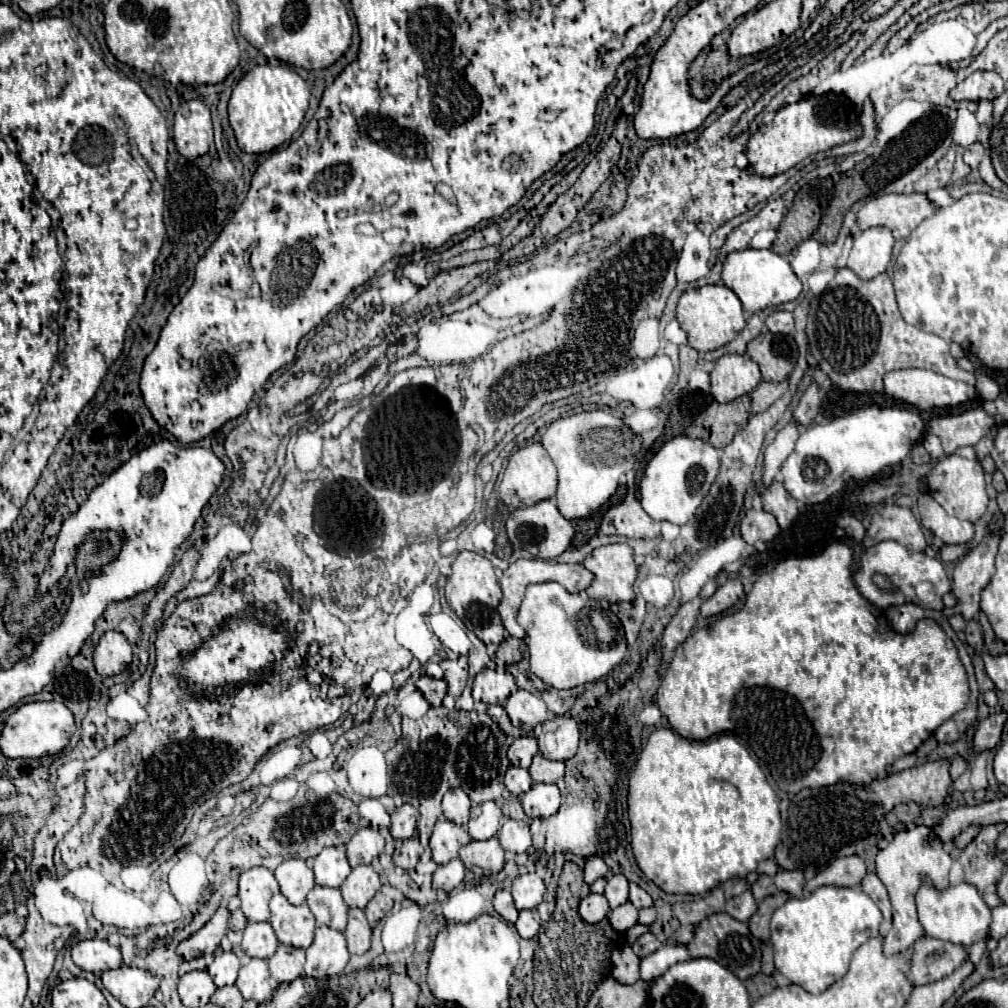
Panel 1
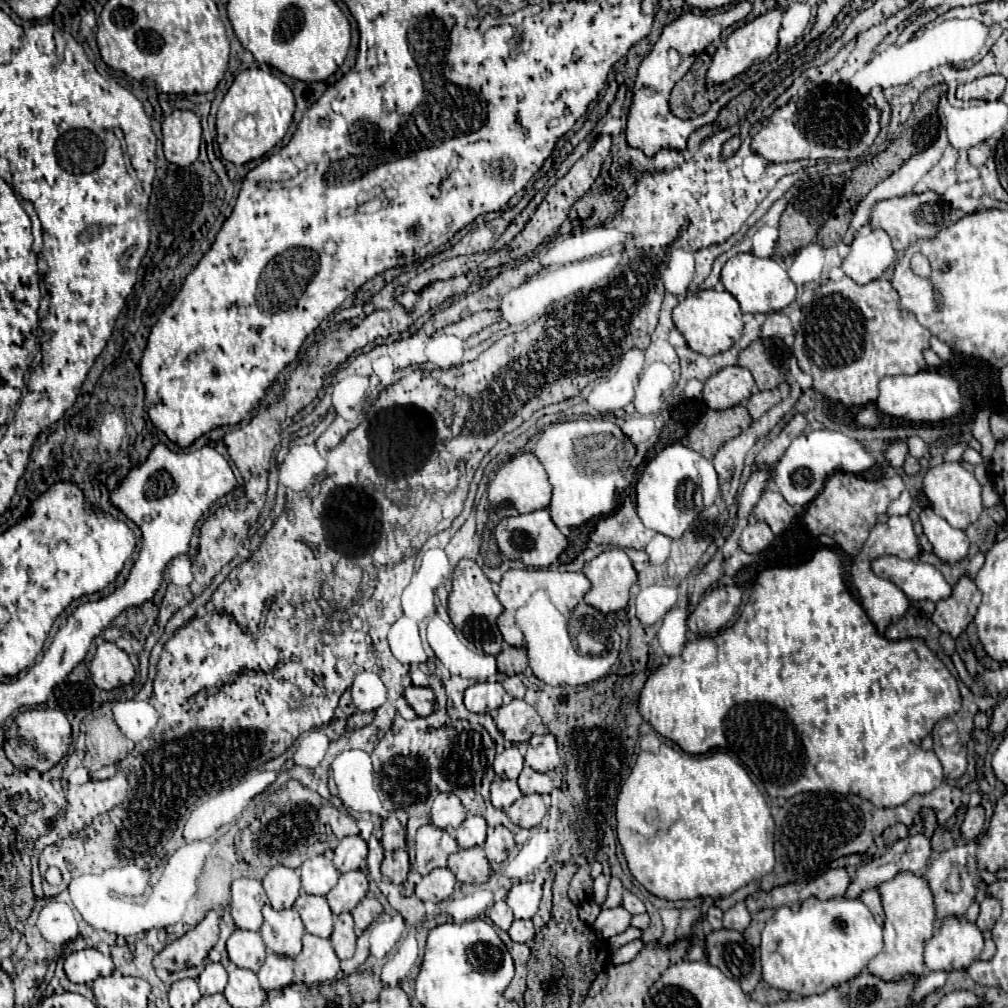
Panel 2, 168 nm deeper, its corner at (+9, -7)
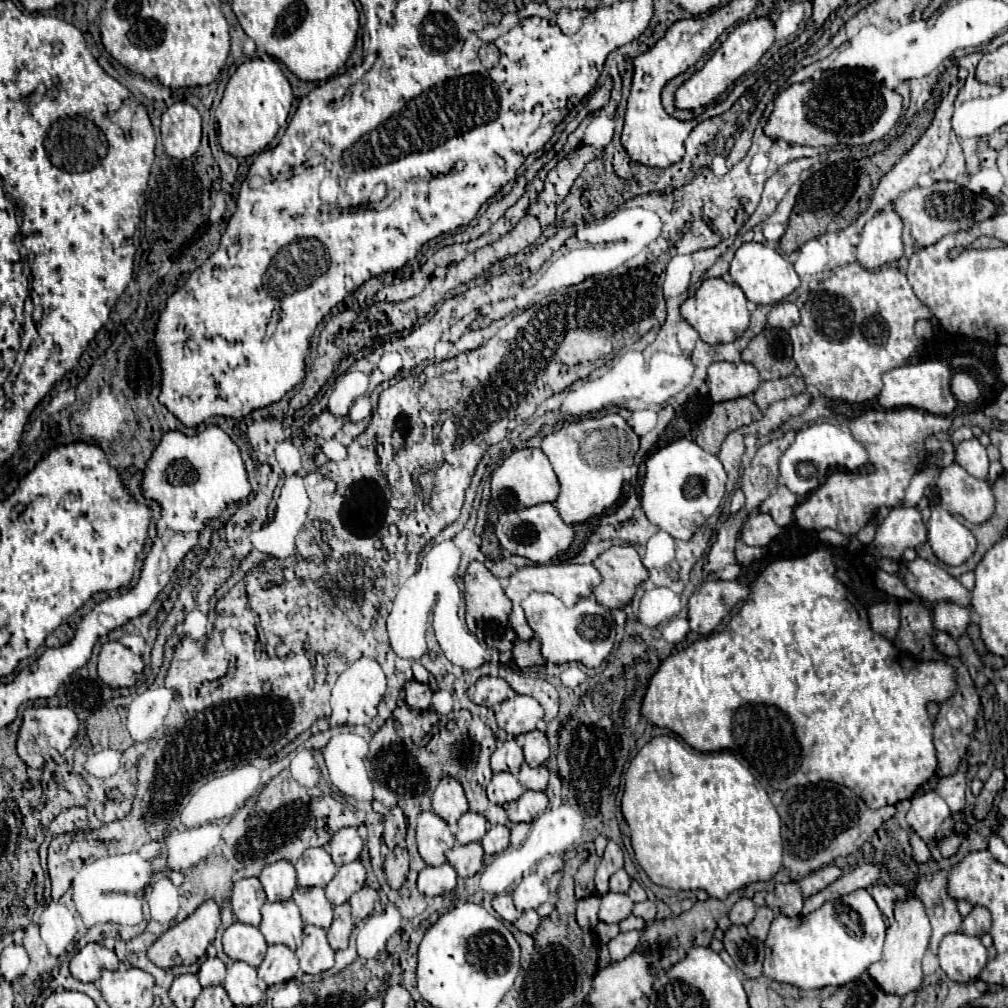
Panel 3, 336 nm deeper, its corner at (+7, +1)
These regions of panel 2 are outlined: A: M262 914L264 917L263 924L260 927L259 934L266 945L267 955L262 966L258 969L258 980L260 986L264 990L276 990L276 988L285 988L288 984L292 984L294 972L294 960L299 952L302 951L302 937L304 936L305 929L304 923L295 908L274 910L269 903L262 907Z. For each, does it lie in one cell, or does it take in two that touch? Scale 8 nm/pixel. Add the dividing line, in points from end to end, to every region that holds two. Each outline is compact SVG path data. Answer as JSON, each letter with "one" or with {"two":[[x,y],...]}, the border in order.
{"A":{"two":[[268,950],[287,955],[291,958]]}}

